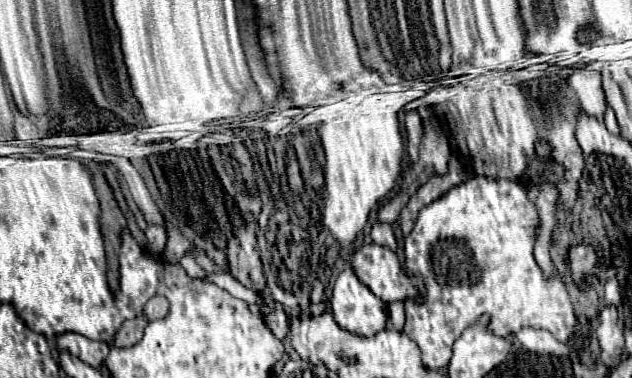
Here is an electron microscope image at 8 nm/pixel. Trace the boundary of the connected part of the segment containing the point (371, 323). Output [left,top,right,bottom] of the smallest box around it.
[329,266,387,336]

